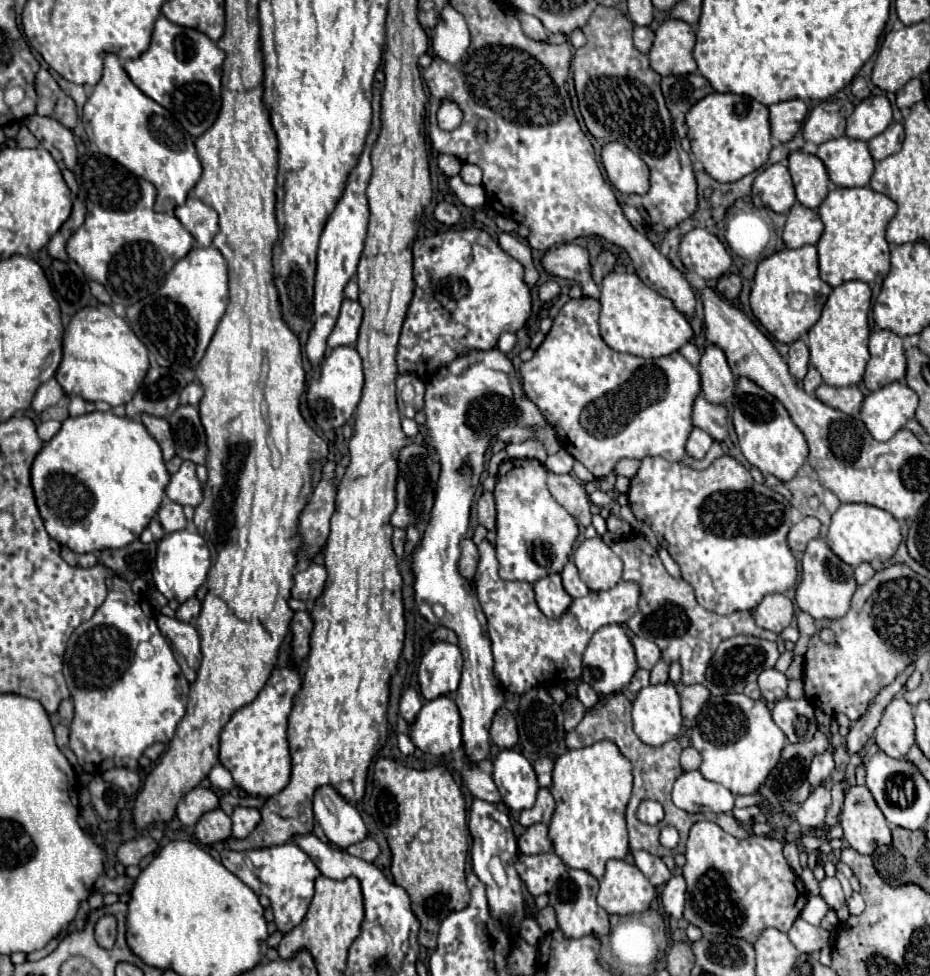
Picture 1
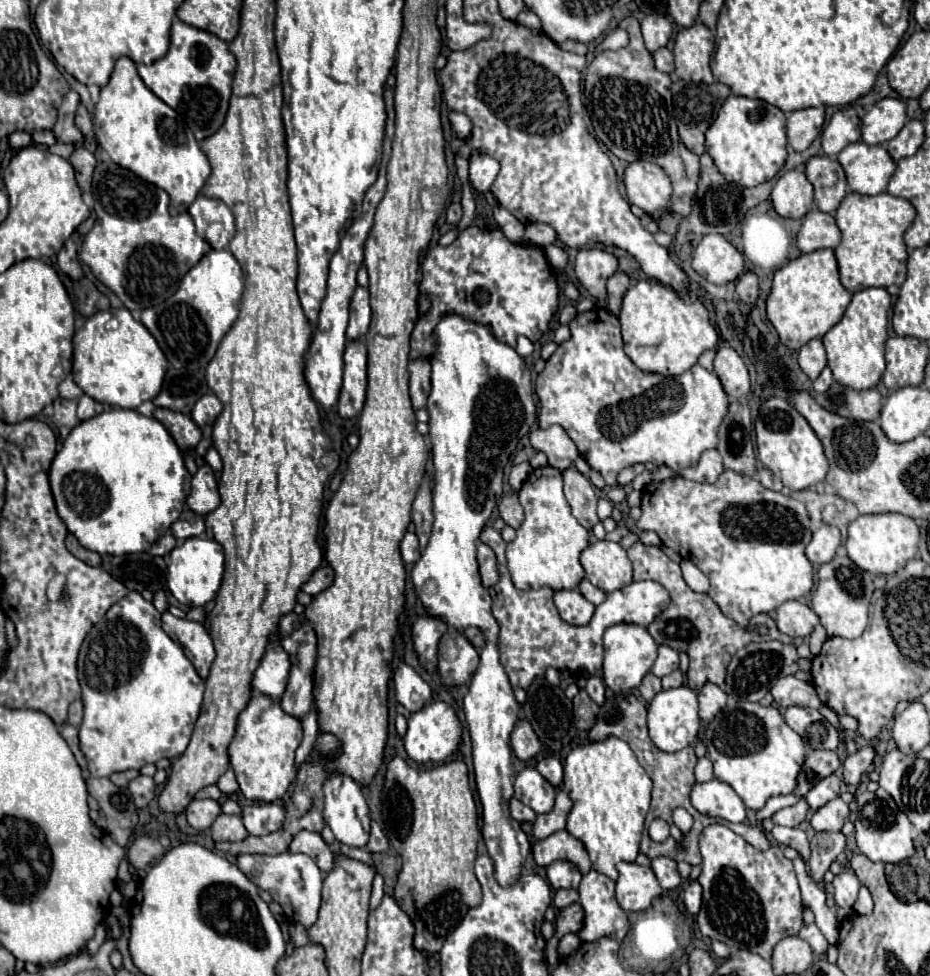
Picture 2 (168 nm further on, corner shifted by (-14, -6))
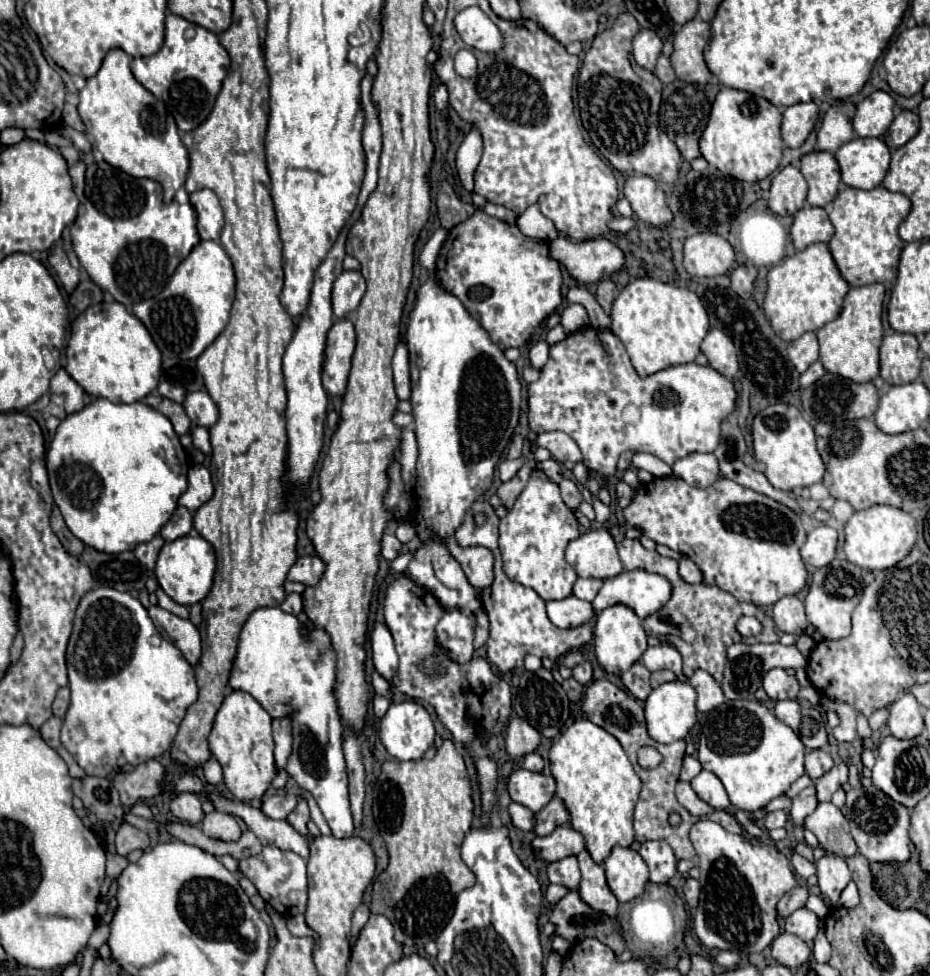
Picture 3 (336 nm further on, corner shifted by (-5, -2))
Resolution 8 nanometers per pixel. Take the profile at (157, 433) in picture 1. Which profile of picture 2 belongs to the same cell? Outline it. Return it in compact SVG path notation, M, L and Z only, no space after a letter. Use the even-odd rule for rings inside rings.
M156 407L154 409L154 417L168 427L168 431L172 433L172 437L176 439L180 449L188 451L188 449L194 449L198 445L198 441L202 437L200 435L200 427L188 415Z

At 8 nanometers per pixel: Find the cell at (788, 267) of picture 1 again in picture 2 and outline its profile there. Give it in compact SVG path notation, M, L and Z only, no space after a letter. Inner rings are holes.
M818 249L800 255L788 265L780 267L772 279L772 291L766 299L768 319L788 349L800 349L814 337L824 337L838 319L842 319L852 293L848 293L838 275L838 263L832 249Z

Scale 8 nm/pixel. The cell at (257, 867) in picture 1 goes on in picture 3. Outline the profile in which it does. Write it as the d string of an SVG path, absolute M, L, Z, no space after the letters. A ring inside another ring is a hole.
M263 847L259 855L239 861L239 873L253 881L259 895L275 907L283 917L305 913L307 907L307 861L293 851L283 851L279 847Z

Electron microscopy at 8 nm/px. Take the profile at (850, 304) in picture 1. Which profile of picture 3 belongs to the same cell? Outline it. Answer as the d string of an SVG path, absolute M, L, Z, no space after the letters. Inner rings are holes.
M881 283L853 287L849 289L837 319L829 321L817 331L821 347L819 361L829 373L841 375L855 383L869 383L879 375L879 345L883 339L883 325L881 325L883 299L885 299L885 287Z

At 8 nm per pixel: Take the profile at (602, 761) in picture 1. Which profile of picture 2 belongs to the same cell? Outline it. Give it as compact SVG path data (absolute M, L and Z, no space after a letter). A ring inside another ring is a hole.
M610 735L604 741L578 745L568 753L564 761L564 791L572 799L568 833L584 841L594 869L616 881L616 863L634 861L638 855L652 779L640 767L628 743Z

